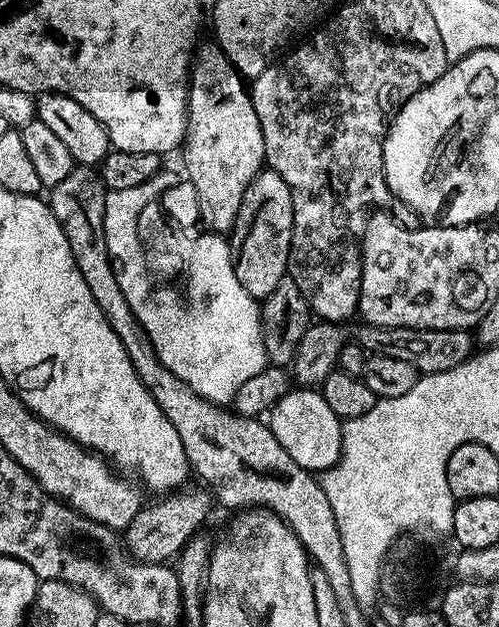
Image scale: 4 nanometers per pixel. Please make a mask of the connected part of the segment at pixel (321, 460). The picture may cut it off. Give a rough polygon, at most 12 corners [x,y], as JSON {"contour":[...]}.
{"contour":[[291,389],[268,426],[296,465],[325,473],[342,424],[318,389]]}

